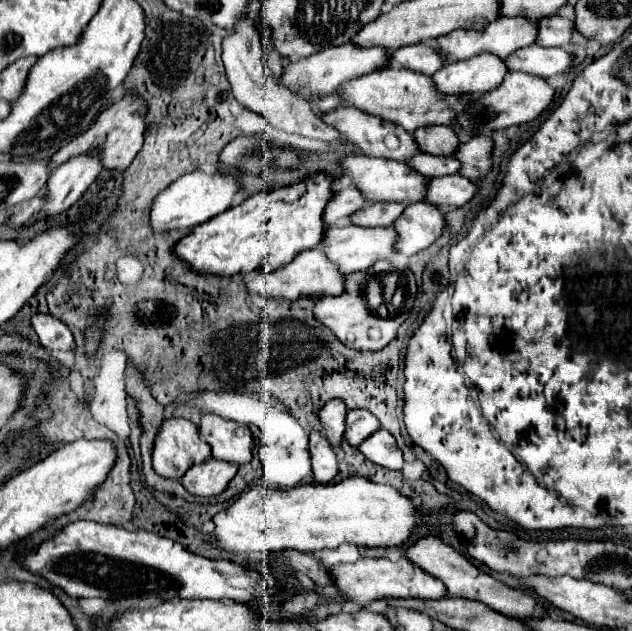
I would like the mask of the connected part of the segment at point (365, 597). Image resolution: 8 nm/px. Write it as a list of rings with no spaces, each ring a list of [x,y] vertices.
[[[404,555],[398,557],[396,561],[392,559],[358,559],[352,565],[336,565],[328,569],[334,577],[334,583],[338,587],[338,597],[340,599],[350,599],[356,601],[360,605],[370,605],[382,597],[418,597],[418,599],[444,599],[448,597],[448,589],[440,583],[440,579],[436,579],[434,575],[426,573],[424,569],[420,569],[418,565],[414,565],[410,559],[406,559]]]

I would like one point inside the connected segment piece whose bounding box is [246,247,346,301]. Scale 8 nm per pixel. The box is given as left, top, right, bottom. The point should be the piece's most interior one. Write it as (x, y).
(311, 273)

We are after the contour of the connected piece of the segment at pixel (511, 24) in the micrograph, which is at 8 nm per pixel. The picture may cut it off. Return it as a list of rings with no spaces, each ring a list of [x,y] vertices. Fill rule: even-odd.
[[[498,17],[496,21],[488,23],[484,29],[470,29],[470,31],[452,31],[446,37],[436,39],[440,45],[440,53],[446,57],[446,61],[460,61],[460,59],[470,59],[482,51],[496,53],[498,57],[506,59],[508,55],[516,53],[518,49],[530,47],[538,41],[538,19],[528,19],[528,17]]]

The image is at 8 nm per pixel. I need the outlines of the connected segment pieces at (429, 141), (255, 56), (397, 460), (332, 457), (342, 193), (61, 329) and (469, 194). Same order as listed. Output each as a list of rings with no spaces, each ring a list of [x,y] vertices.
[[[444,125],[416,129],[414,137],[416,137],[416,143],[420,145],[420,151],[430,153],[430,155],[452,157],[460,147],[460,139],[458,139],[456,131],[448,129]]]
[[[236,29],[236,33],[232,33],[224,39],[222,47],[224,47],[222,61],[224,61],[226,73],[228,73],[228,81],[232,85],[232,93],[246,109],[256,111],[274,129],[280,129],[286,133],[320,139],[320,141],[332,141],[332,139],[340,137],[340,133],[334,127],[326,125],[324,119],[316,111],[312,111],[312,107],[308,105],[306,99],[298,97],[292,89],[286,89],[280,83],[280,77],[274,75],[266,67],[264,45],[260,43],[260,37],[256,37],[256,33],[252,33],[252,29]]]
[[[380,429],[372,437],[368,437],[368,441],[360,443],[358,449],[366,455],[368,461],[372,461],[380,467],[402,469],[402,465],[404,465],[402,451],[400,451],[396,439],[386,429]]]
[[[318,431],[310,433],[310,455],[312,455],[312,473],[316,483],[330,483],[338,473],[336,451]]]
[[[344,177],[344,179],[346,179],[346,183],[342,181],[342,183],[334,185],[336,197],[332,197],[332,201],[328,203],[328,209],[324,211],[326,225],[332,225],[344,217],[350,217],[366,205],[362,191],[358,187],[354,187],[352,179],[350,177]]]
[[[50,313],[32,315],[32,327],[46,349],[74,349],[74,337],[70,329]]]
[[[446,175],[446,177],[436,177],[436,179],[430,179],[432,185],[428,185],[428,201],[438,205],[438,207],[462,207],[466,205],[468,201],[472,201],[472,197],[480,191],[480,185],[462,177],[462,175]]]

